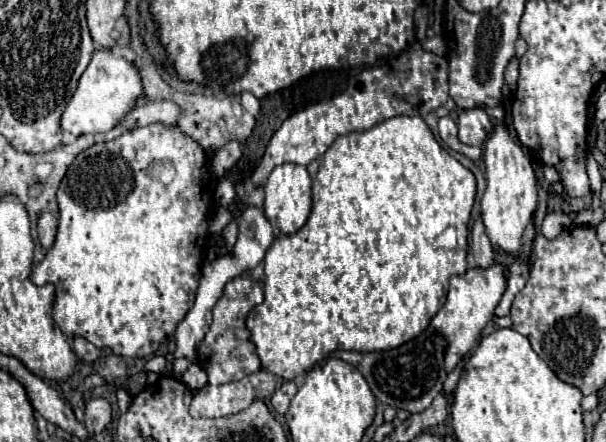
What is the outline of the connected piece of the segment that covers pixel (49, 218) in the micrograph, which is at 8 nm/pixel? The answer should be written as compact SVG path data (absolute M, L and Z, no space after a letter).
M41 213L39 223L39 241L45 249L49 249L55 243L55 235L57 235L57 217L53 213Z

